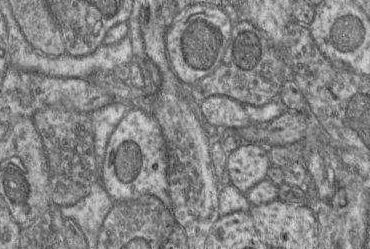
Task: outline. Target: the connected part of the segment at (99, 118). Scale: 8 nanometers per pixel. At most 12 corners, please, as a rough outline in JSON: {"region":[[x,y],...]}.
{"region":[[113,101],[90,113],[100,173],[109,139],[134,107]]}

